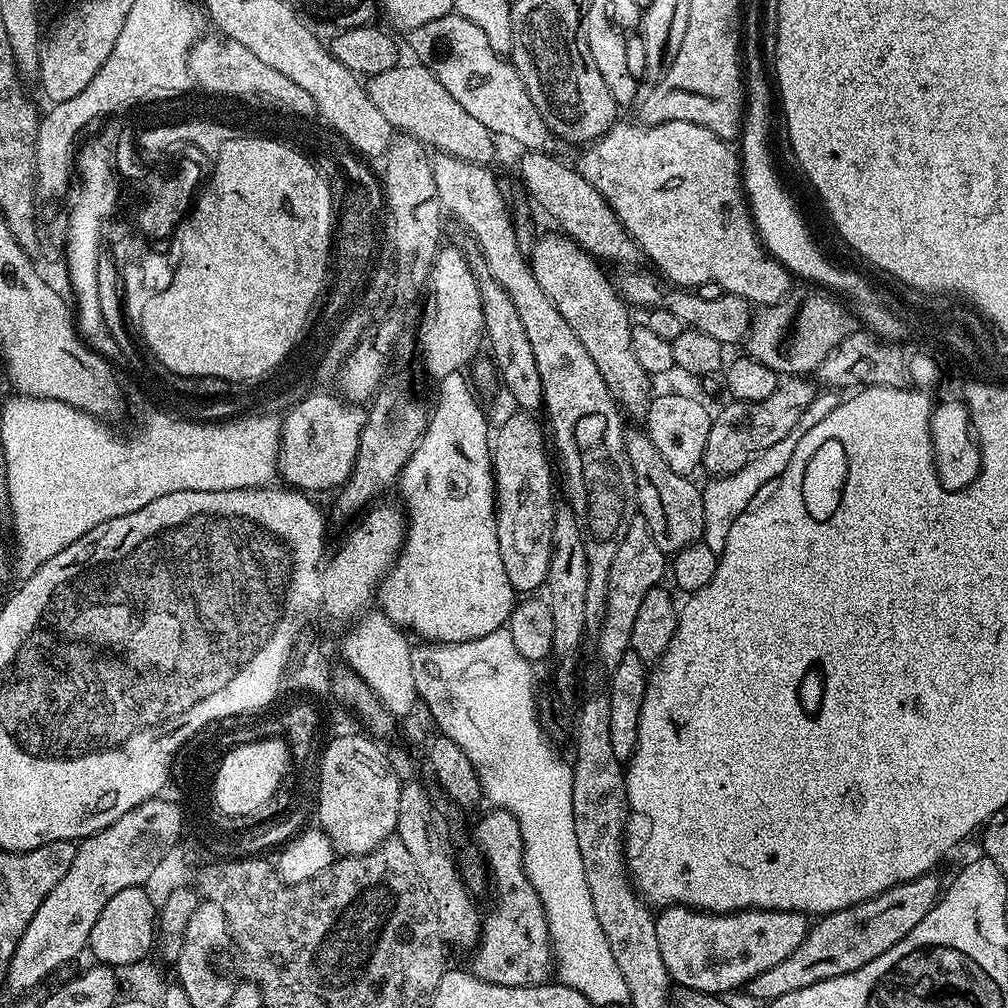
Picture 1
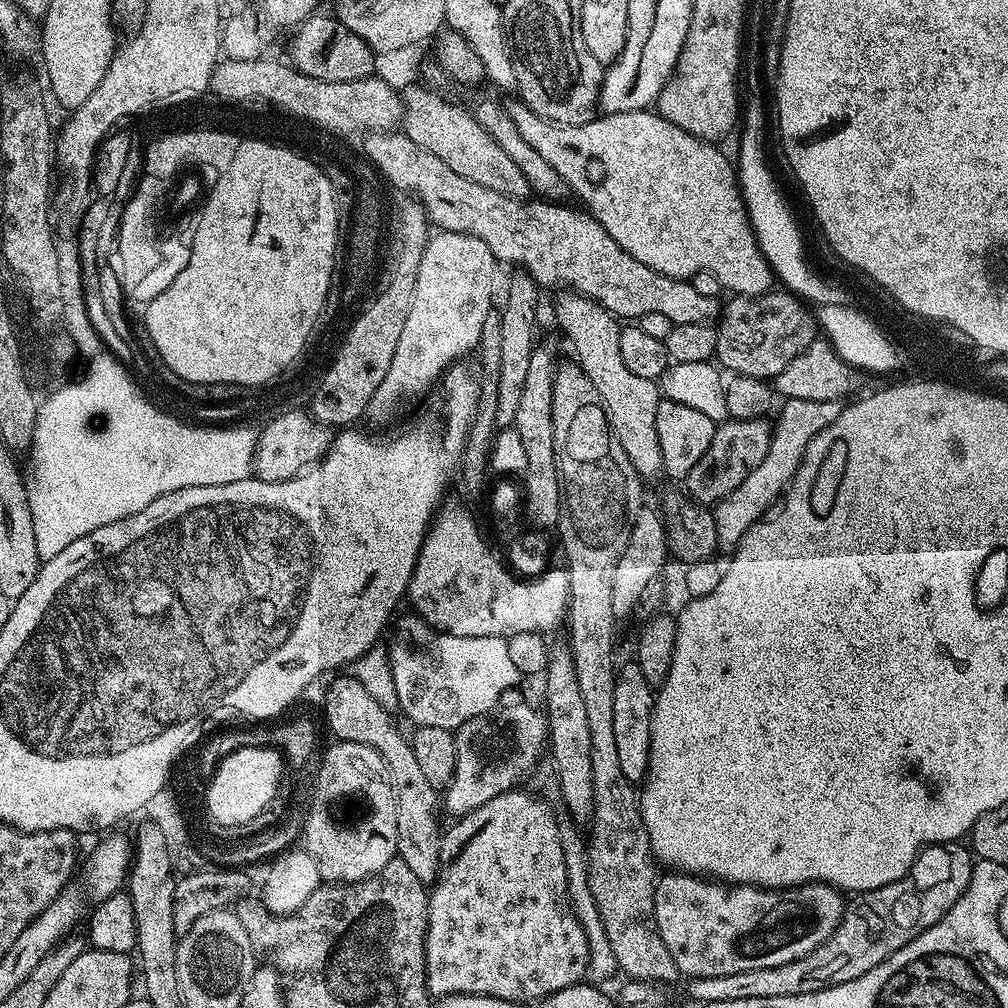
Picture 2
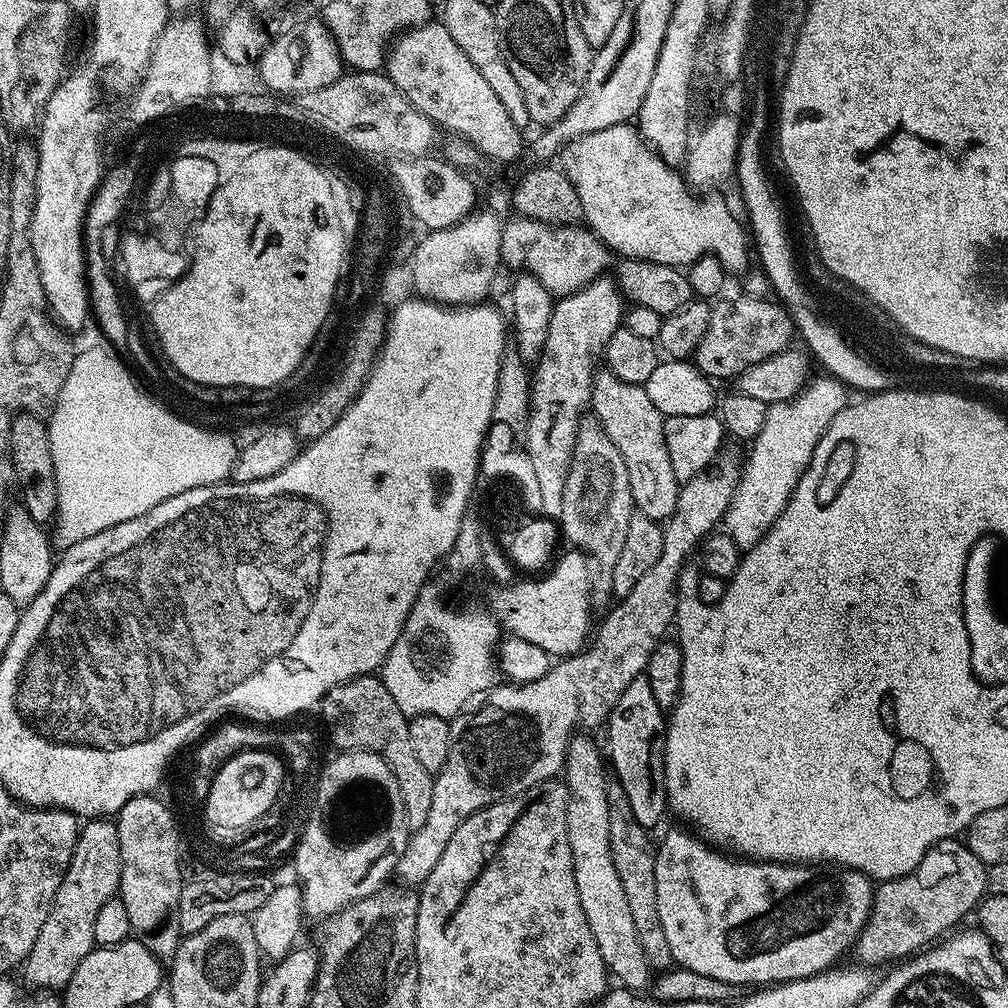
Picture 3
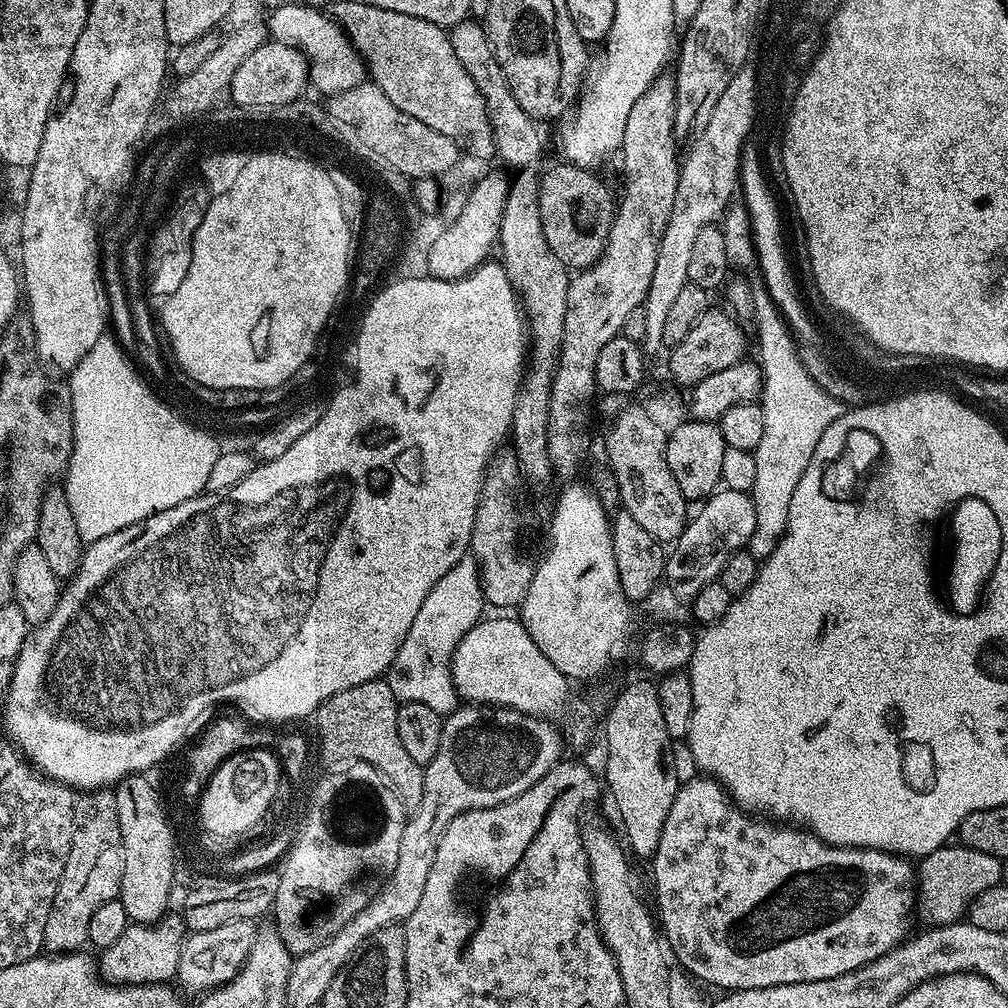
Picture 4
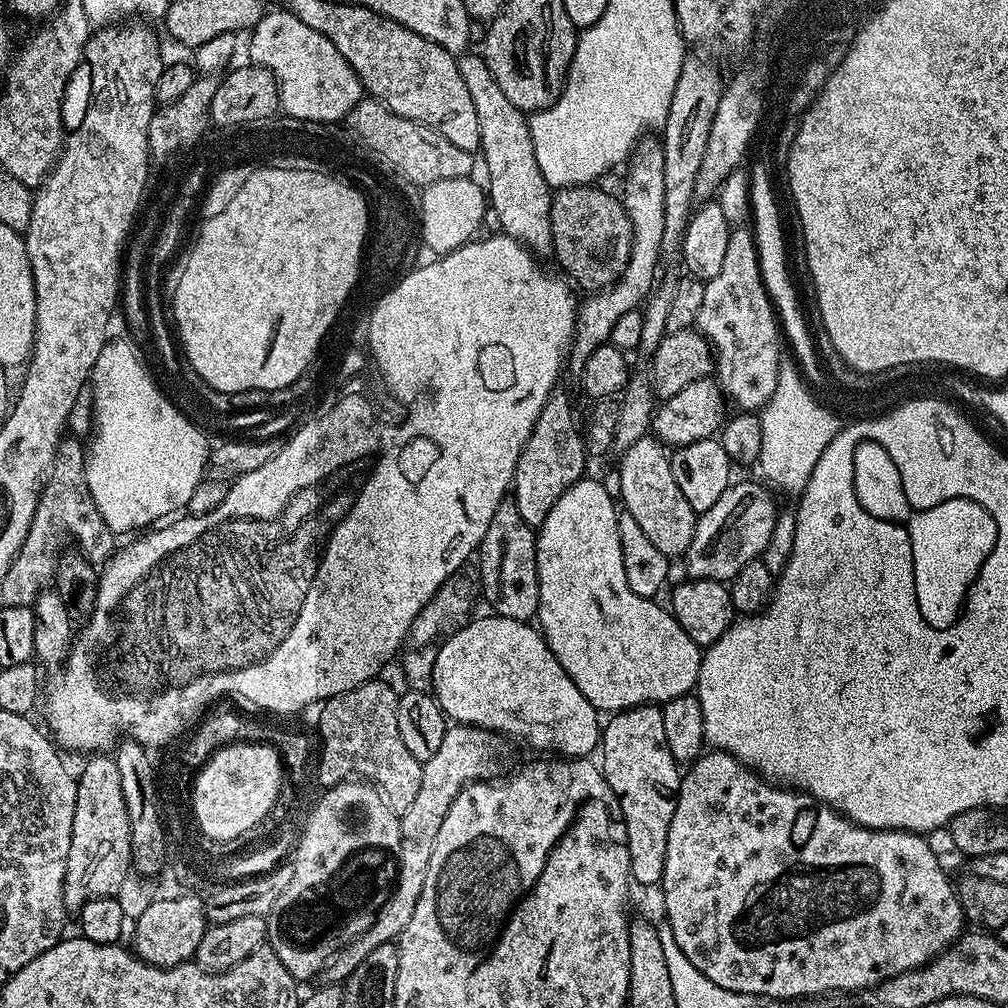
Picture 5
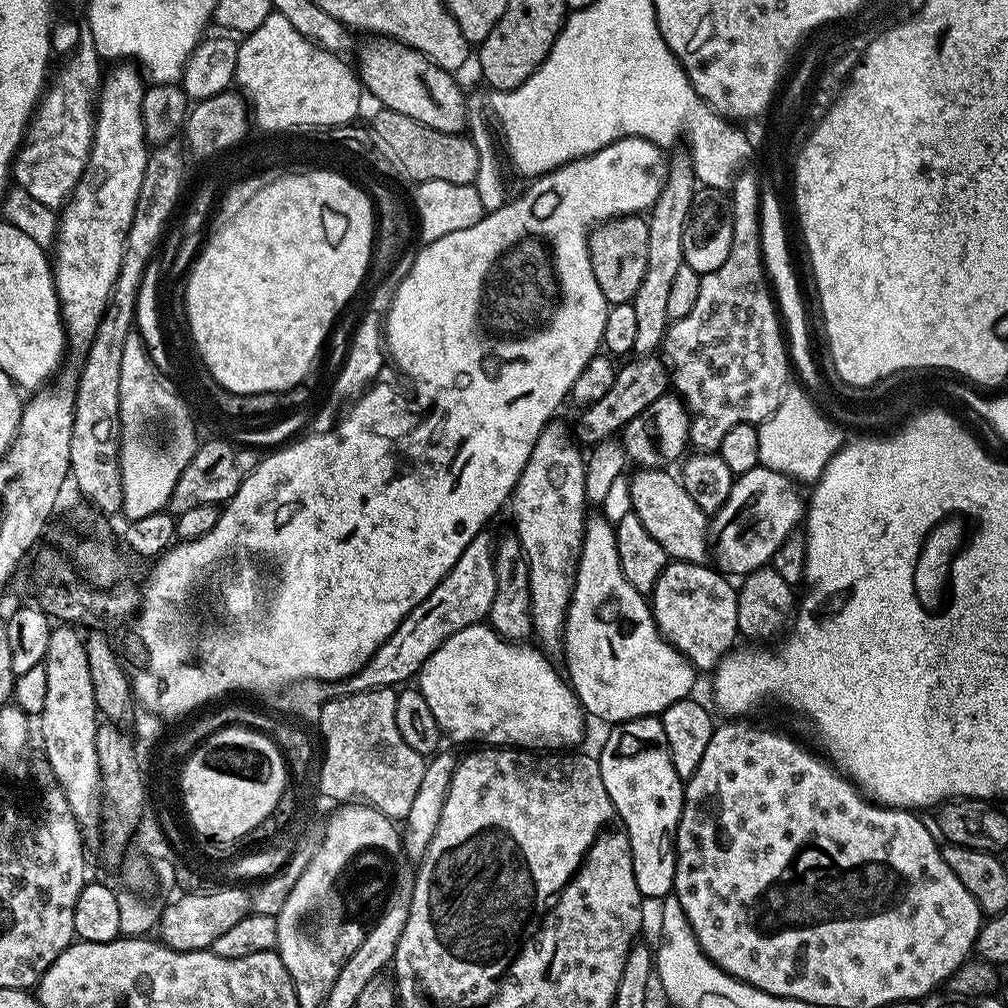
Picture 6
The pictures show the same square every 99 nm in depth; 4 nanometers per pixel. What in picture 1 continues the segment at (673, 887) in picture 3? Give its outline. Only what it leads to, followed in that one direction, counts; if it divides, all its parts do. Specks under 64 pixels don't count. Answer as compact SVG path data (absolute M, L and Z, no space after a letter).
M673 904L667 908L659 909L656 916L658 950L662 954L662 962L666 962L666 970L672 978L673 985L713 994L728 994L724 992L732 992L735 988L743 989L755 976L762 974L762 970L770 970L770 966L778 966L778 962L782 962L782 958L786 958L790 954L794 954L794 950L798 950L802 938L806 938L809 927L809 917L803 912L771 912L765 908L749 908L743 912L701 912L694 908L687 908L684 904Z

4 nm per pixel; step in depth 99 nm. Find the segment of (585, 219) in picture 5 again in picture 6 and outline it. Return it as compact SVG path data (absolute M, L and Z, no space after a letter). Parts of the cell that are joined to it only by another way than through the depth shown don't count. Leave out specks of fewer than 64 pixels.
M643 215L622 216L619 220L609 220L589 235L588 249L594 266L594 276L609 305L631 304L638 294L642 280L646 278L646 258L650 255L650 230Z

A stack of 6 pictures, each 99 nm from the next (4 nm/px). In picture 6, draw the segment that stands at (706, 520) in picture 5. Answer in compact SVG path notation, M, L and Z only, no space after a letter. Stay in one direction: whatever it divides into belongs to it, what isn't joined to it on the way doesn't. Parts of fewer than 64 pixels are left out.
M757 465L754 470L748 470L733 479L730 497L723 504L722 510L713 515L710 526L712 537L712 558L719 571L730 576L745 576L758 568L771 563L773 557L781 546L789 541L789 536L798 522L803 521L806 514L805 501L798 492L797 483L788 476L778 474L764 465Z

